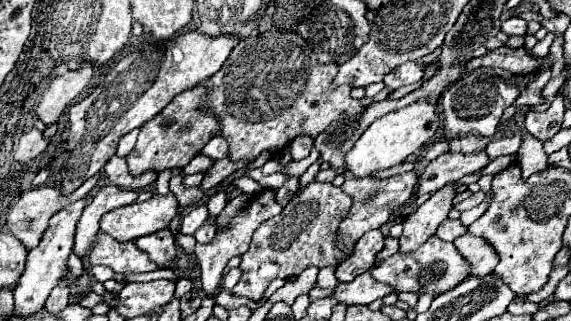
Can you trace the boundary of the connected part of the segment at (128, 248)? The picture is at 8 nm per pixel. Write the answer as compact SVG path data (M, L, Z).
M101 233L95 241L89 261L91 265L107 265L115 273L143 273L157 269L157 265L153 265L149 257L135 247L133 241L119 243L105 233Z

